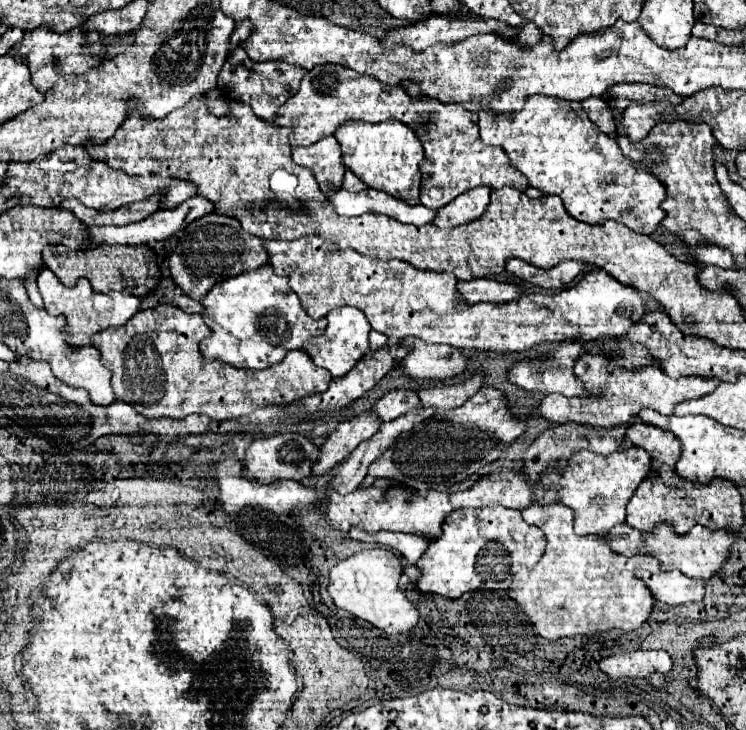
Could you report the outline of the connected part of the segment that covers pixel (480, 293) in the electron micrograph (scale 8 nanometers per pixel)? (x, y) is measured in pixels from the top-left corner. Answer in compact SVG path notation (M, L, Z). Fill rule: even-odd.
M495 280L457 282L457 292L465 304L479 304L479 302L505 304L505 302L517 300L523 294L515 284L503 284Z

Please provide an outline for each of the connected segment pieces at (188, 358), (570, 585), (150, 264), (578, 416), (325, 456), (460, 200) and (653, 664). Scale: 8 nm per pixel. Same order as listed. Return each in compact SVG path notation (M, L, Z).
M157 306L153 310L137 312L129 318L127 324L119 328L107 328L93 336L93 346L101 350L101 362L111 370L111 386L117 400L131 404L145 418L161 418L169 416L175 420L183 420L189 414L203 412L215 420L233 420L243 418L255 408L265 408L271 404L289 404L309 394L325 392L331 374L325 368L313 364L313 360L305 352L291 352L279 364L273 364L267 370L247 368L227 368L227 364L211 364L203 360L199 352L199 342L209 336L209 328L203 322L201 314L185 314L177 306Z
M565 504L553 506L529 506L523 510L523 518L543 530L547 538L547 550L537 566L529 572L535 582L535 598L513 598L521 610L529 616L529 622L537 628L537 634L547 640L587 636L593 632L607 632L619 628L633 632L647 622L655 598L649 588L635 576L635 568L647 568L659 572L659 562L653 556L625 558L613 552L600 538L609 534L602 530L594 535L579 536L573 530L573 512Z
M115 244L115 246L97 246L91 250L71 250L67 246L47 246L43 252L45 266L65 284L75 286L79 278L87 278L95 292L107 294L111 290L127 290L135 296L145 298L153 294L159 286L161 272L155 250L149 246L131 246L131 244Z
M581 356L575 362L575 376L583 382L587 390L605 390L605 396L573 396L567 398L563 394L549 394L545 396L543 404L535 408L543 418L555 424L567 424L567 422L577 422L577 424L587 424L593 426L595 430L609 430L619 424L629 424L631 418L637 418L643 408L653 408L659 414L673 414L673 406L691 400L691 398L701 398L705 394L711 394L719 386L719 378L669 378L665 372L659 368L641 368L639 372L623 370L617 368L613 372L607 370L609 360L603 356Z
M364 412L342 420L319 448L319 460L315 462L313 476L327 474L335 464L349 456L363 440L369 440L381 425L381 420L372 412Z
M479 186L473 188L471 192L463 192L463 196L457 196L451 204L439 208L433 222L437 226L459 226L477 220L489 204L489 192L491 190L487 186Z
M637 650L623 652L599 662L599 670L611 680L619 678L649 678L653 672L667 674L671 670L671 658L663 650Z

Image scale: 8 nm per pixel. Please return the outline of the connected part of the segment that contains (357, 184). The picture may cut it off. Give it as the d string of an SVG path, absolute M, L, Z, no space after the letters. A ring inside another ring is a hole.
M347 170L345 172L345 180L343 180L343 188L349 190L349 192L361 192L361 190L367 188L367 184L361 178L357 178L353 172Z

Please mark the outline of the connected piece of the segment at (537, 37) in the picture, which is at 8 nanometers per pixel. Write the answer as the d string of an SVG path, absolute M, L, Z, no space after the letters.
M527 22L515 40L517 40L519 44L537 46L537 44L541 42L541 30L539 30L535 24L529 24L529 22Z

